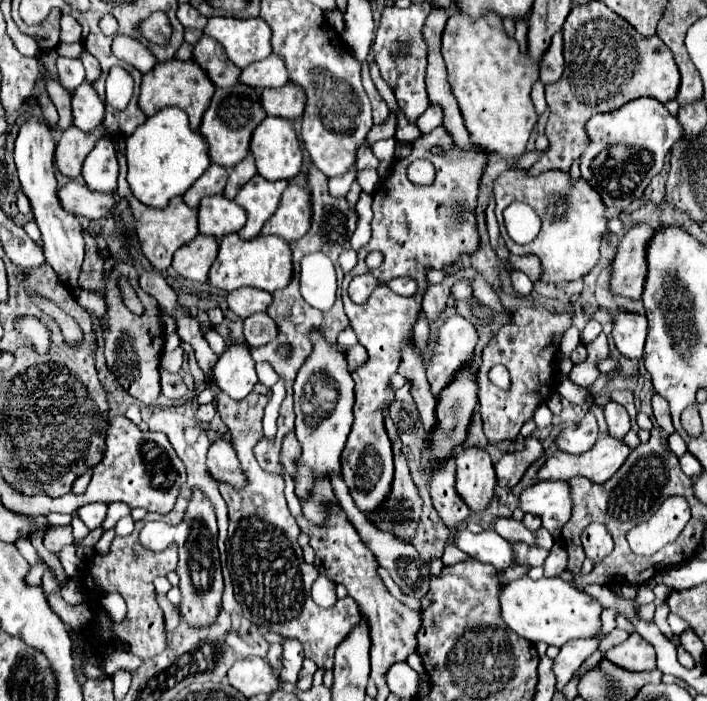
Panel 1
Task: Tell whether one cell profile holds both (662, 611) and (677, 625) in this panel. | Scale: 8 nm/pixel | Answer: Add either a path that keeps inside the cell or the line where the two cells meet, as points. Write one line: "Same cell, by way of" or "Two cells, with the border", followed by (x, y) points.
Two cells, with the border (670, 612), (667, 621), (670, 625), (672, 632), (674, 633), (675, 639)

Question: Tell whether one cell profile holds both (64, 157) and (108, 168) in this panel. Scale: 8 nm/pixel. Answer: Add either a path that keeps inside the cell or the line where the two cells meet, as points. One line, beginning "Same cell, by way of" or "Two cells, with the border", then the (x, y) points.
Two cells, with the border (81, 175), (84, 161), (89, 152), (98, 144), (98, 141), (111, 139)

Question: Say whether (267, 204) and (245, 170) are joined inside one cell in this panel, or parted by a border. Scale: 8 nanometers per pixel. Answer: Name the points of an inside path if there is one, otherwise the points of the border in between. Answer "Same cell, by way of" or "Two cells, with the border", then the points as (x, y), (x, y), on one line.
Two cells, with the border (235, 199), (239, 190), (253, 176), (257, 175)

